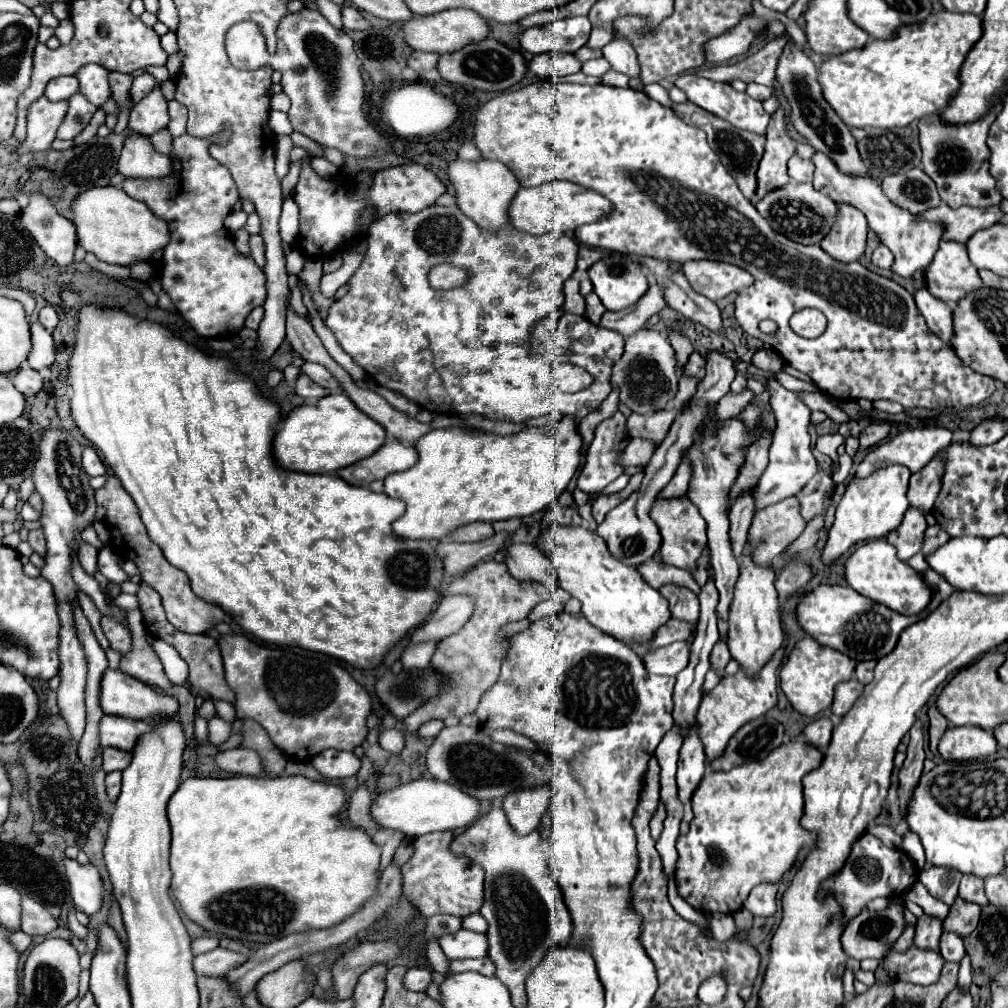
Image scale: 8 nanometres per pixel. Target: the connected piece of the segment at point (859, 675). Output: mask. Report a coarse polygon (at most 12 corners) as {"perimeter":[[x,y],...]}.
{"perimeter":[[862,661],[856,667],[856,679],[870,683],[876,661]]}

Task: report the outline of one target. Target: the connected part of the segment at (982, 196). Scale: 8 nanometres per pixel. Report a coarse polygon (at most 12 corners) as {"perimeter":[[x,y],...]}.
{"perimeter":[[918,121],[922,169],[948,207],[998,205],[988,129]]}

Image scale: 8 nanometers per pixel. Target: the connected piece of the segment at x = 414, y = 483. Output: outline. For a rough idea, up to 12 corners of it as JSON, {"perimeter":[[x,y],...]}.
{"perimeter":[[432,429],[384,479],[398,537],[548,509],[580,465],[556,433]]}

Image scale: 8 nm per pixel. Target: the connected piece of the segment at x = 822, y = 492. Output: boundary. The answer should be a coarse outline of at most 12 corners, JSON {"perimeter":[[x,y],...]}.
{"perimeter":[[818,471],[798,493],[802,515],[810,521],[830,501],[832,477]]}

